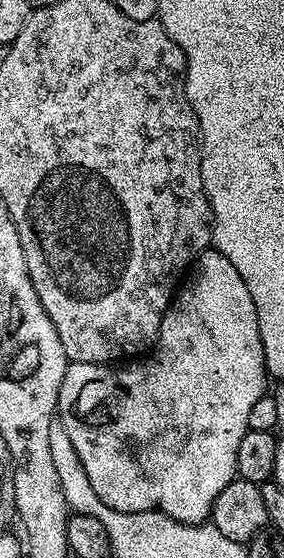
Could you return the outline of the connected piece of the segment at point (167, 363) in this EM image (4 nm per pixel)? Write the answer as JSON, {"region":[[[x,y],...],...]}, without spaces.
{"region":[[[212,247],[204,249],[197,256],[196,269],[197,274],[189,282],[186,280],[170,301],[169,309],[161,320],[161,330],[157,340],[148,355],[134,360],[130,364],[134,364],[130,369],[117,369],[121,367],[114,367],[109,363],[92,365],[78,361],[72,362],[63,375],[63,387],[59,387],[59,399],[57,400],[57,417],[63,431],[67,431],[67,435],[71,438],[71,444],[75,447],[75,455],[79,455],[79,463],[83,463],[83,471],[87,479],[91,479],[91,487],[95,487],[95,495],[99,495],[99,499],[103,499],[107,507],[124,513],[142,513],[155,509],[158,513],[166,513],[171,519],[184,525],[199,525],[210,520],[213,504],[219,491],[223,491],[223,487],[227,487],[227,483],[231,483],[237,477],[235,451],[239,451],[239,443],[249,429],[247,414],[251,412],[254,403],[267,393],[265,356],[263,355],[263,343],[259,339],[259,319],[255,311],[255,303],[251,299],[251,291],[247,291],[247,283],[243,283],[243,275],[235,271],[235,266],[231,264],[231,259],[227,259],[227,255],[223,255]]]}

